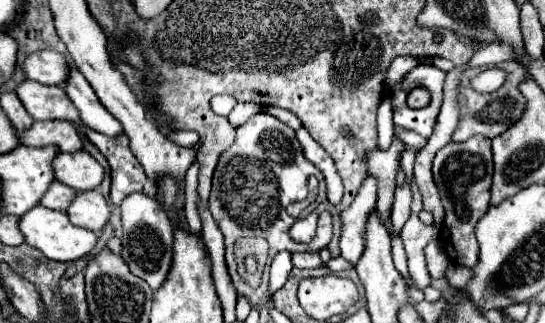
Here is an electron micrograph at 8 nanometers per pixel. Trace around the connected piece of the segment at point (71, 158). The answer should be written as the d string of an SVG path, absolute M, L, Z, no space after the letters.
M86 151L60 153L52 165L56 179L76 191L96 189L104 179L104 167Z

